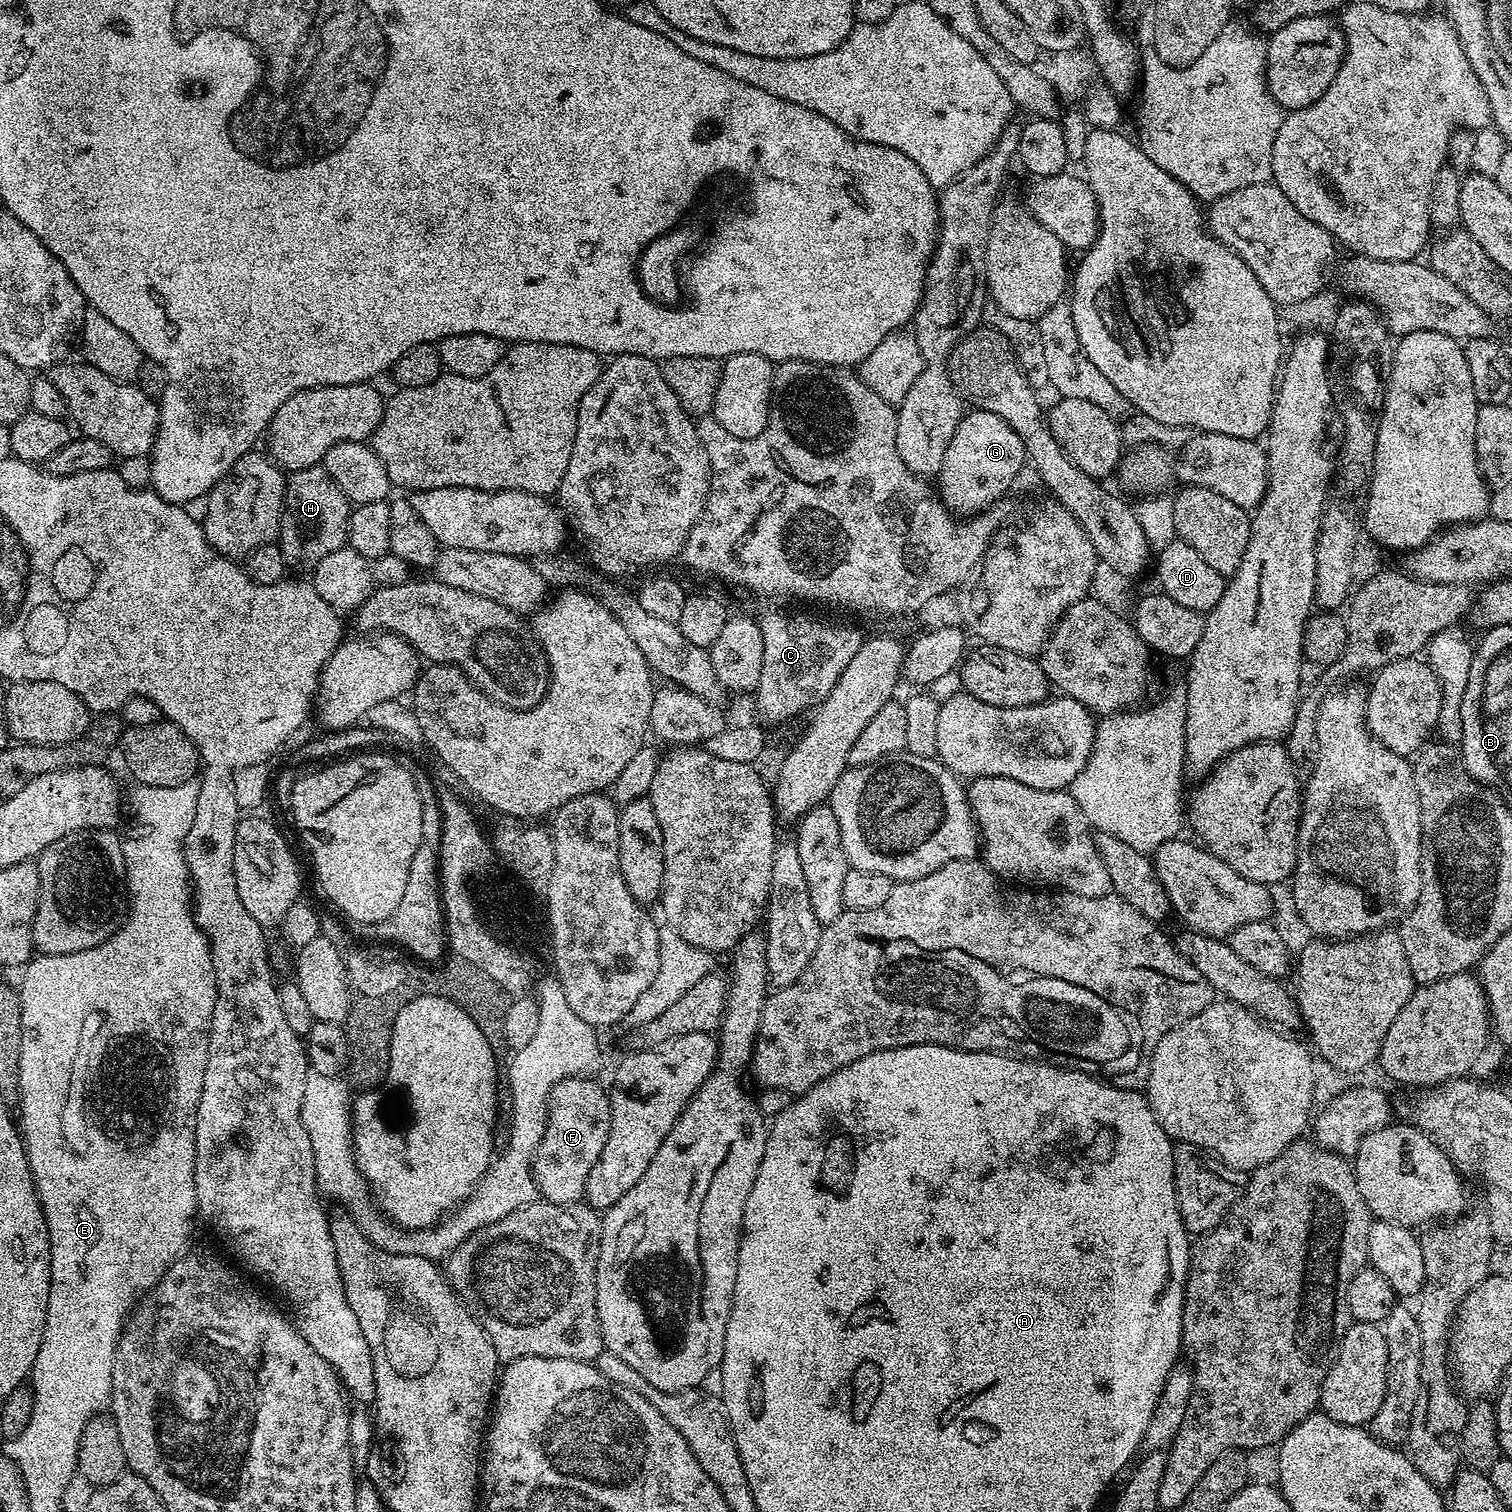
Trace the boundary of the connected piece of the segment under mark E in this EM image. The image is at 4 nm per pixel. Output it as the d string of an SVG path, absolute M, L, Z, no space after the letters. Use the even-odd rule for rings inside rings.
M160 836L158 840L152 838L146 844L132 844L132 876L130 870L124 870L126 881L126 896L130 901L127 910L127 919L116 929L116 933L106 942L94 946L90 950L82 950L74 954L62 954L61 956L41 956L37 955L23 969L24 981L18 984L18 993L21 1004L21 1044L20 1044L20 1104L18 1107L18 1124L22 1129L24 1138L24 1152L28 1156L28 1165L32 1171L32 1181L36 1183L36 1195L40 1197L40 1209L44 1211L44 1221L48 1227L48 1237L52 1247L52 1261L50 1262L50 1298L48 1299L48 1309L46 1310L46 1322L44 1323L44 1337L42 1346L38 1350L38 1358L34 1362L30 1373L30 1389L33 1394L33 1413L30 1414L30 1422L26 1428L11 1441L12 1453L10 1459L20 1472L24 1480L24 1490L27 1495L31 1492L65 1492L69 1491L72 1476L77 1475L76 1455L78 1446L82 1438L82 1430L86 1422L90 1422L92 1416L99 1416L109 1407L112 1398L112 1360L116 1356L116 1341L120 1335L120 1330L128 1319L129 1312L132 1311L137 1300L148 1292L155 1284L163 1278L166 1269L174 1263L179 1256L189 1247L188 1235L192 1232L192 1215L197 1215L196 1207L196 1187L194 1186L194 1162L196 1161L196 1107L202 1098L202 1078L204 1077L204 1058L208 1055L208 1026L214 1014L214 1002L216 1001L216 979L212 969L212 950L208 946L208 937L201 932L196 924L196 917L190 911L190 881L188 879L188 867L184 861L184 846L178 846L176 852L172 852L172 836ZM32 1059L38 1060L56 1060L57 1064L28 1064Z

